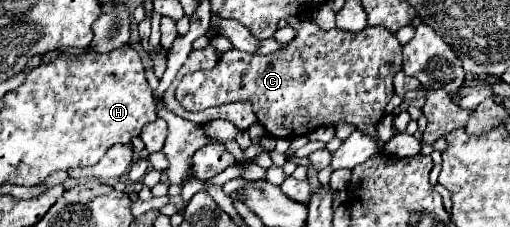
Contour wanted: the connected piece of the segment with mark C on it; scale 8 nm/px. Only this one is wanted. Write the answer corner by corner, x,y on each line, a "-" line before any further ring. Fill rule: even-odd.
289,16
287,22
292,28
296,28
298,34
296,40
288,42
286,48
266,56
248,56
246,52
232,48
220,56
220,64
216,64
216,68
184,76
176,88
176,100
192,112
236,100
248,100
258,122
274,138
298,138
322,124
336,124
338,120
354,124
360,132
372,132
376,136
376,124
382,120
384,108
394,94
392,78
396,72
402,70
402,46
396,36
386,32
386,28
382,26
366,26
356,34
338,28
324,32
314,22
301,21
297,16

